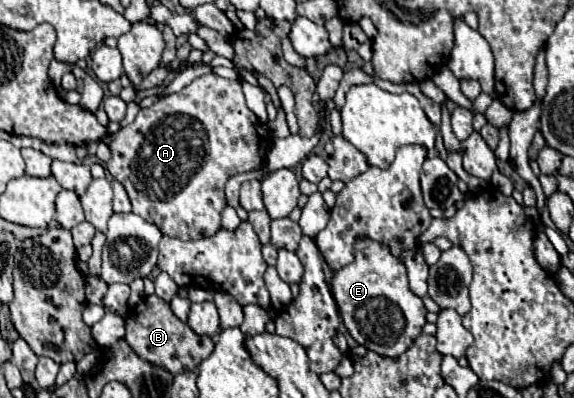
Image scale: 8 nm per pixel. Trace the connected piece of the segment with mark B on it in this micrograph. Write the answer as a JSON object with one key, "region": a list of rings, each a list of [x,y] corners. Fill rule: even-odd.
{"region":[[[156,294],[144,298],[138,306],[130,308],[124,340],[130,344],[130,348],[134,348],[134,352],[138,352],[138,356],[142,356],[142,360],[166,368],[174,376],[196,370],[200,362],[206,360],[206,356],[210,356],[210,352],[214,350],[214,342],[208,336],[194,334],[192,328],[186,322],[178,320],[172,314],[170,306],[162,302]]]}

